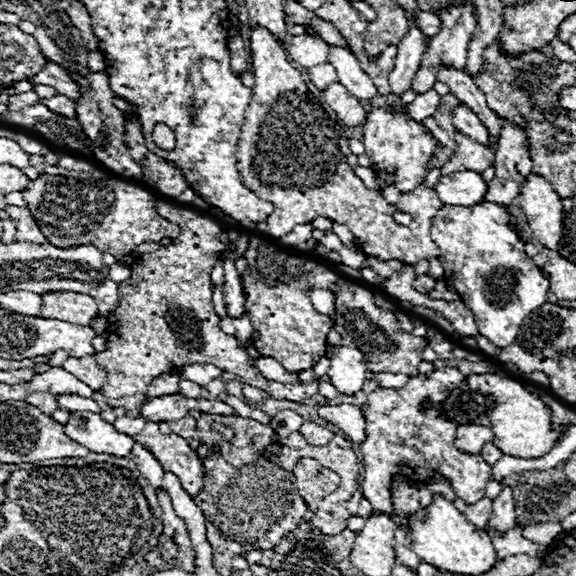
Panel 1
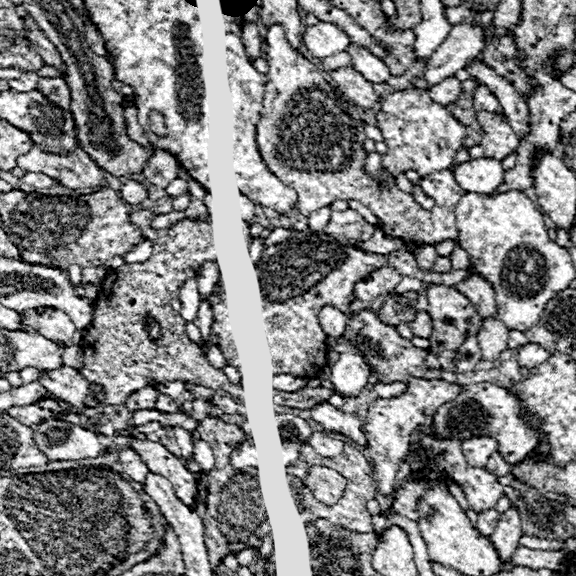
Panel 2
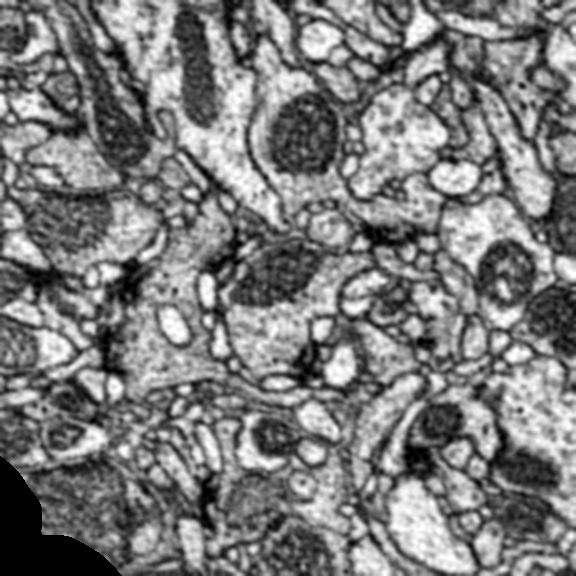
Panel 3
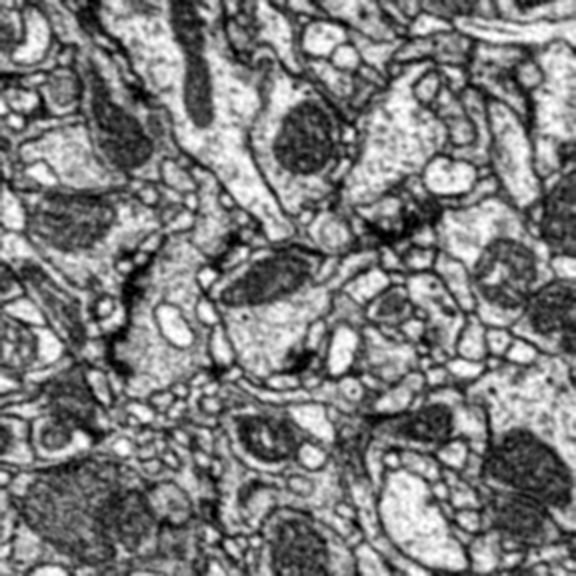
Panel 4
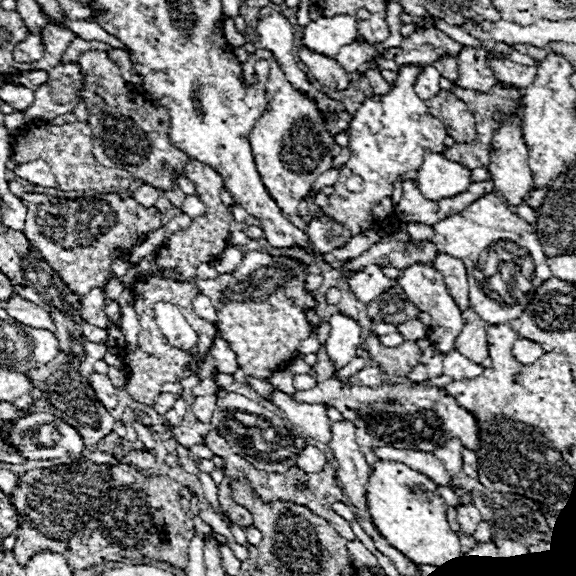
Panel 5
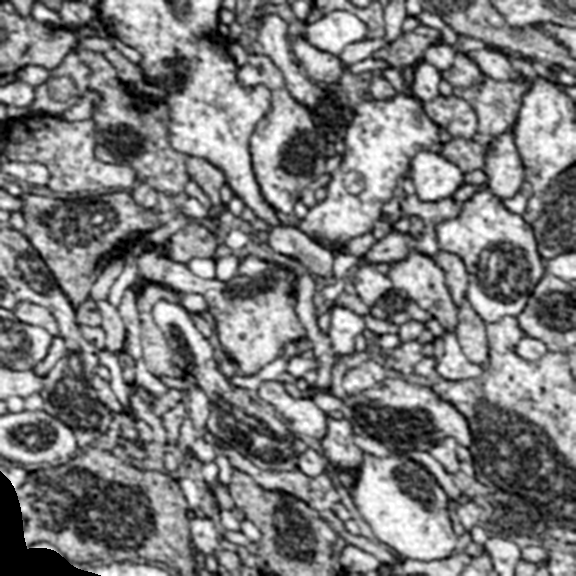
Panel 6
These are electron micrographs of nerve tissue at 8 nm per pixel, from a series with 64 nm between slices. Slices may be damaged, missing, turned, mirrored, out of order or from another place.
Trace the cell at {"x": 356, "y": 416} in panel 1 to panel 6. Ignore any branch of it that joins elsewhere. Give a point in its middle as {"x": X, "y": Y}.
{"x": 304, "y": 415}

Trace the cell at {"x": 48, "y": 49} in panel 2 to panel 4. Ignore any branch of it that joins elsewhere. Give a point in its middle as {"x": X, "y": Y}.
{"x": 38, "y": 33}

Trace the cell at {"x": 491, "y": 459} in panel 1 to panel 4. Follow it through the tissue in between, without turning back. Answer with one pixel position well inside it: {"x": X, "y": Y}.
{"x": 474, "y": 467}

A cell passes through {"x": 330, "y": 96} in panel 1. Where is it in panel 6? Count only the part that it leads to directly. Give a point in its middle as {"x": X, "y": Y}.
{"x": 327, "y": 68}

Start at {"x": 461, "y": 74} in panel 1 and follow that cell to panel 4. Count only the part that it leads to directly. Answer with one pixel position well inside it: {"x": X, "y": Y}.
{"x": 512, "y": 157}

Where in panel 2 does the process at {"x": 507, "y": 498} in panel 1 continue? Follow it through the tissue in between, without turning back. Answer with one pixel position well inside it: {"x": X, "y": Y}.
{"x": 508, "y": 535}

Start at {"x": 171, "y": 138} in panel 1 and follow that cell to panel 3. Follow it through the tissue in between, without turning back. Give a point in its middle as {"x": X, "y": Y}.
{"x": 115, "y": 117}

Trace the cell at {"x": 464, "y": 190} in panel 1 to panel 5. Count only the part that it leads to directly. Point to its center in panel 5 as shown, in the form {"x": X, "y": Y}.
{"x": 441, "y": 178}

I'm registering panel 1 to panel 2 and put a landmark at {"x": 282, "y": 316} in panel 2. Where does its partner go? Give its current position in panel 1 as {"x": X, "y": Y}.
{"x": 276, "y": 304}

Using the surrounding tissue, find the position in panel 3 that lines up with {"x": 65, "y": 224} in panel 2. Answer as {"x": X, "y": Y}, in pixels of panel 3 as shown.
{"x": 86, "y": 222}

